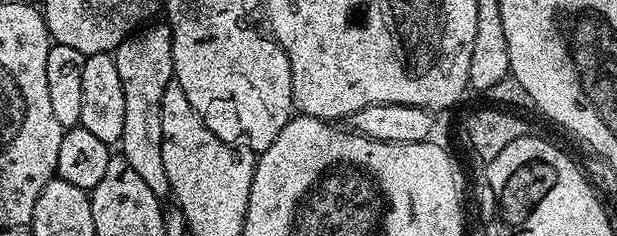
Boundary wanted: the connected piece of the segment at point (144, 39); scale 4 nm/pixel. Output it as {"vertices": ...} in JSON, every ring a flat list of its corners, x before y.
{"vertices":[[168,24,146,26,136,30,123,40,113,52,119,81,123,84,124,119,119,153,131,169,139,174,157,199,165,201,172,191,163,166,163,127,160,120,160,106,163,91,173,81,174,57,173,38]]}

